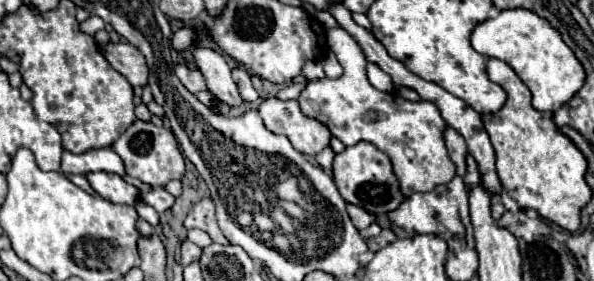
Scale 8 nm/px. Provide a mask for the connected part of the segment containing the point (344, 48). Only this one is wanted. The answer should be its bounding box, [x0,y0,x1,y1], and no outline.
[299,28,455,196]

